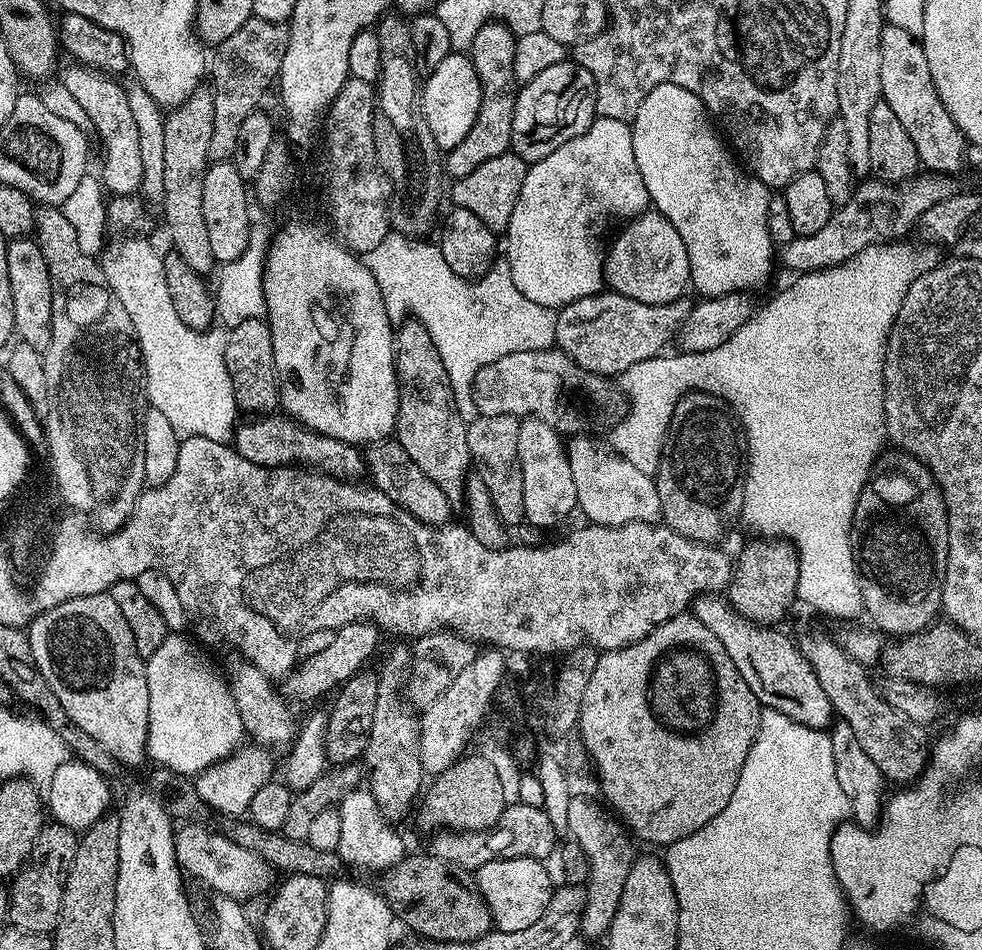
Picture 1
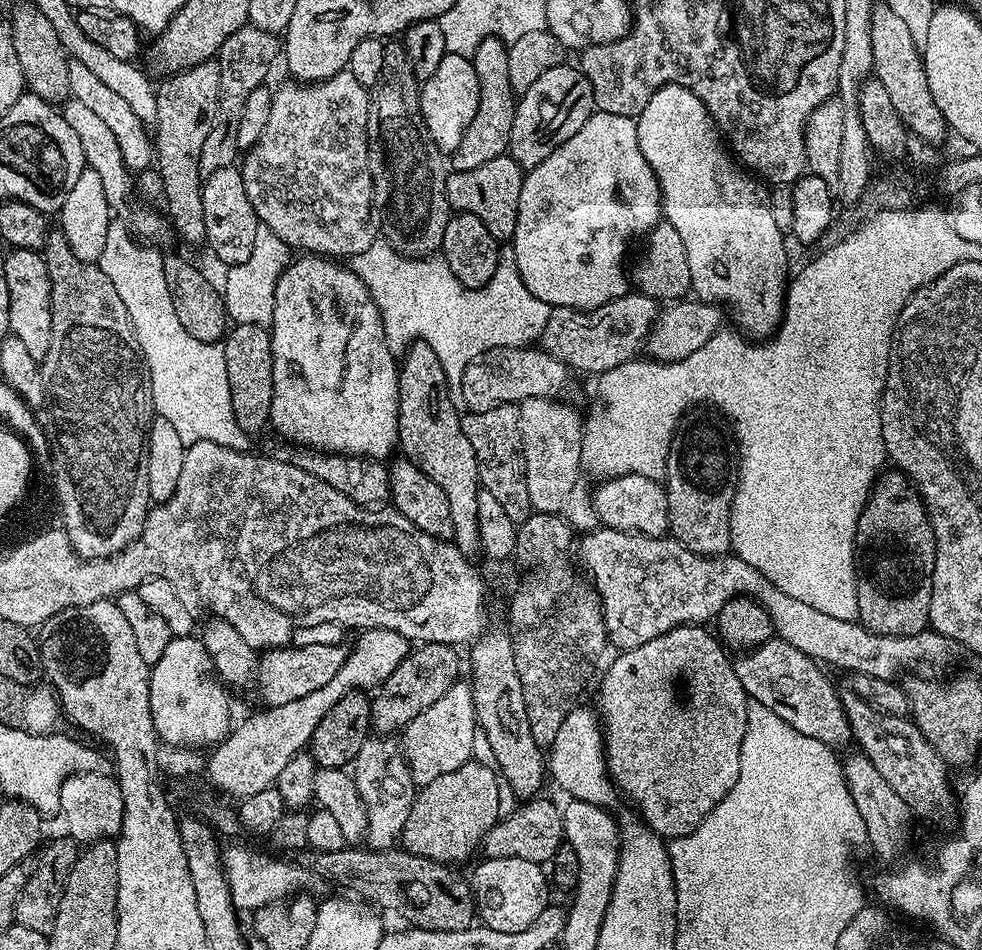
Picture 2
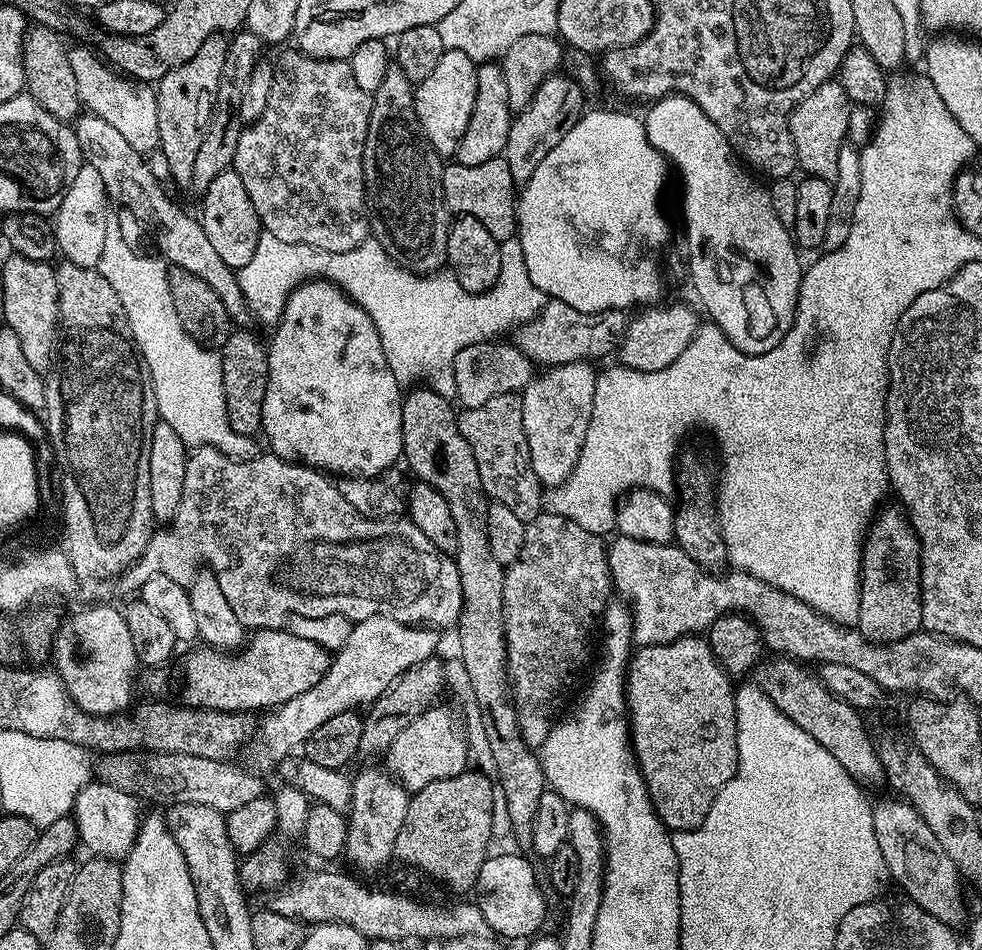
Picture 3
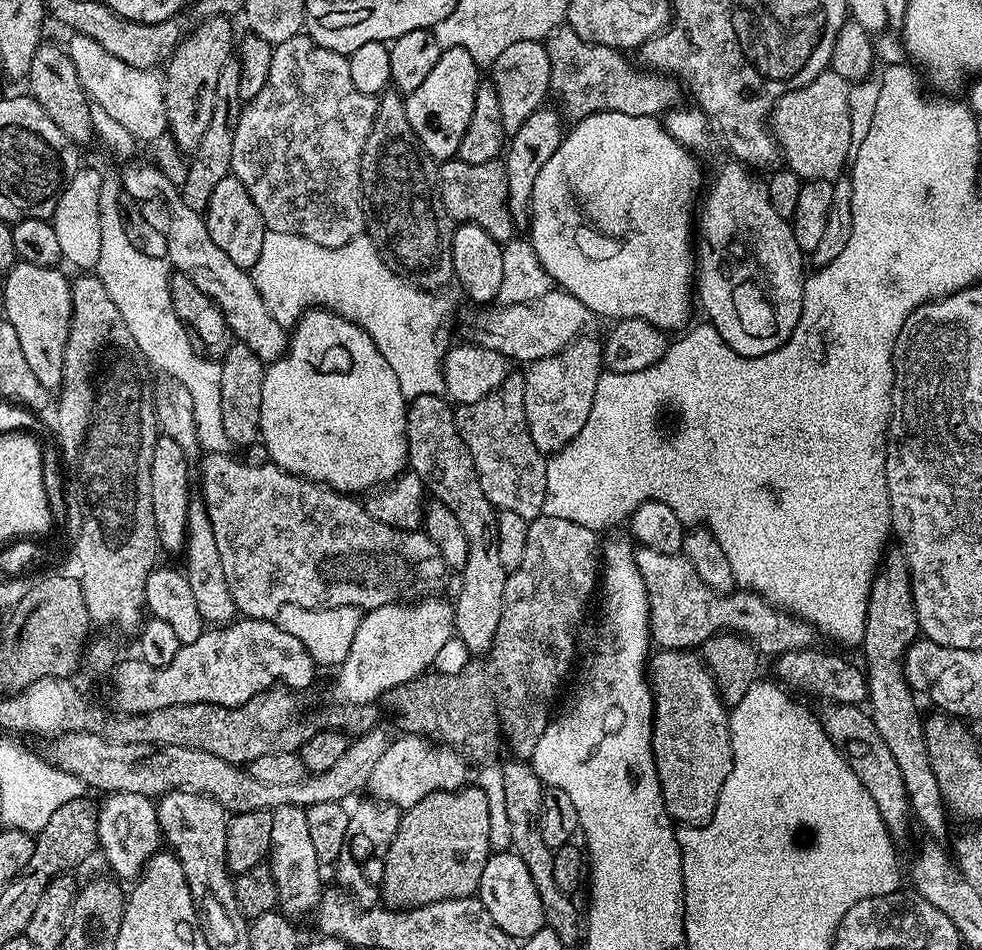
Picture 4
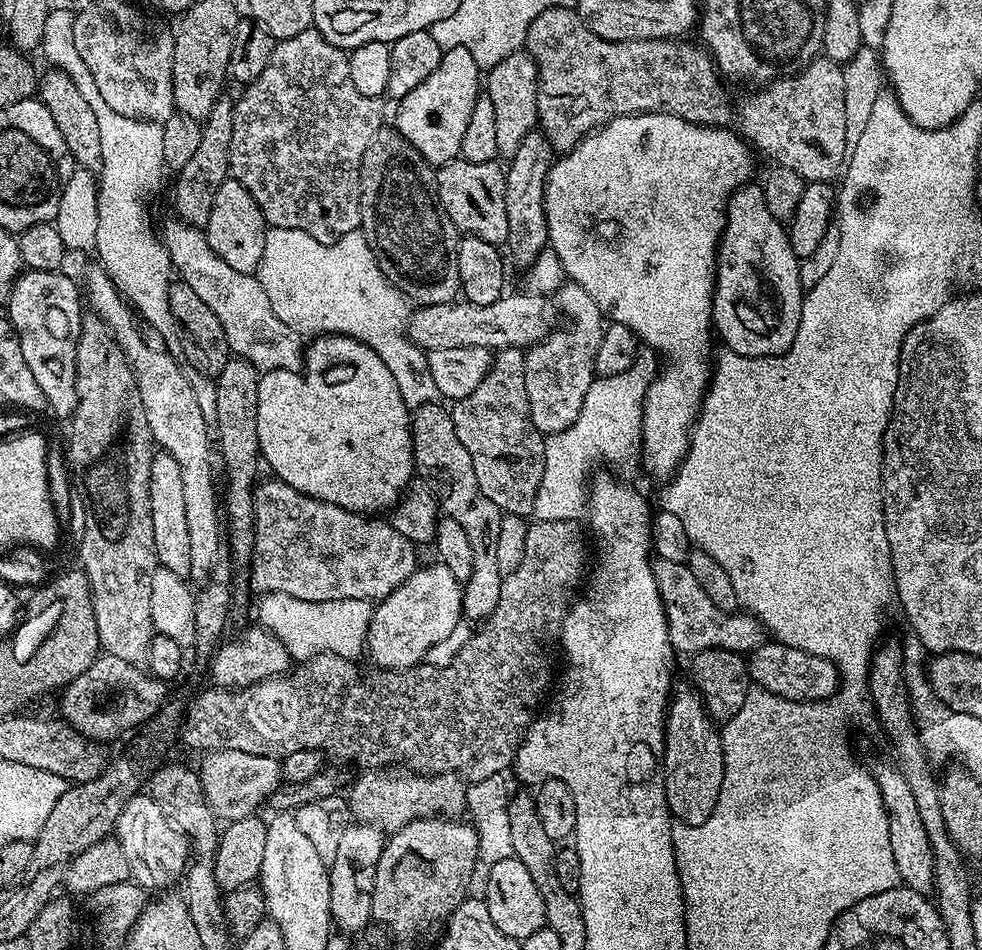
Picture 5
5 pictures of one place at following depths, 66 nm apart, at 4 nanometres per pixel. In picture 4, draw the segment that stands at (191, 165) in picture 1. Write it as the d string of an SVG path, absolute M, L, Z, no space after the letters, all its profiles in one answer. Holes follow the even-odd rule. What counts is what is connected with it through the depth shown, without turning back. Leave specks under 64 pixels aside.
M211 16L209 20L200 20L199 27L181 41L165 67L164 101L168 132L181 151L195 151L210 126L218 77L226 62L232 58L236 44L232 23L227 16Z

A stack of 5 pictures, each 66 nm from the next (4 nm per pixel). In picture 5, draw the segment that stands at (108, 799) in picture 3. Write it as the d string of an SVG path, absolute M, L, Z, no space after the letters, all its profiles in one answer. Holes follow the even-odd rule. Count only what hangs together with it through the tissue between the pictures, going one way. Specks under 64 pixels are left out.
M137 794L126 802L122 814L116 819L114 839L120 843L131 879L145 890L167 889L183 877L190 863L188 837L168 821L151 794Z

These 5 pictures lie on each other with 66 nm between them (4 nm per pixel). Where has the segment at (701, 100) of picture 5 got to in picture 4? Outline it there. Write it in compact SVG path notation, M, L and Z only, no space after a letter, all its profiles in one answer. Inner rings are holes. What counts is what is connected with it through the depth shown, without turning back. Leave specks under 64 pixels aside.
M569 26L552 32L546 47L550 54L551 91L564 103L563 111L568 111L572 118L593 116L595 112L659 117L679 105L676 103L682 88L675 79L652 70L641 70L624 57L627 55L621 49L586 42Z

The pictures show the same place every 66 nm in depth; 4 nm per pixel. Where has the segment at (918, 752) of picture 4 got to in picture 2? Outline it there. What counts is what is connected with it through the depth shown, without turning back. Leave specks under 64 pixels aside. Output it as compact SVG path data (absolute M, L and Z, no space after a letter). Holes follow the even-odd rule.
M899 470L885 471L877 479L856 523L856 593L858 620L864 627L883 636L913 636L929 627L930 594L936 557L936 539L928 509L915 484Z

